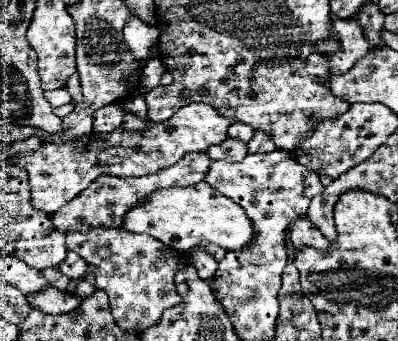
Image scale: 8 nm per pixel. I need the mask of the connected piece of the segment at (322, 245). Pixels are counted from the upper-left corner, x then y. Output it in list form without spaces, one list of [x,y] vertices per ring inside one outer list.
[[[306,215],[298,217],[290,223],[288,235],[290,235],[290,241],[296,249],[304,247],[304,245],[310,245],[310,247],[316,247],[316,249],[324,251],[330,245],[328,239],[324,239],[324,235],[314,227],[314,223]]]

